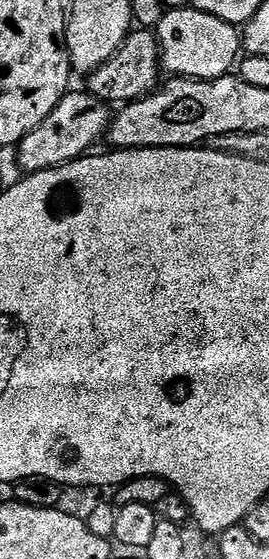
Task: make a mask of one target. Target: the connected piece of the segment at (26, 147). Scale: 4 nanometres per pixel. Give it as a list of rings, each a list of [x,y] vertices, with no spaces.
[[[88,91],[66,93],[64,99],[57,104],[55,111],[35,127],[16,146],[17,161],[25,168],[26,174],[38,173],[40,169],[56,169],[58,165],[66,165],[68,161],[76,161],[90,152],[89,149],[97,140],[104,138],[109,131],[111,109],[106,102],[100,101]]]

